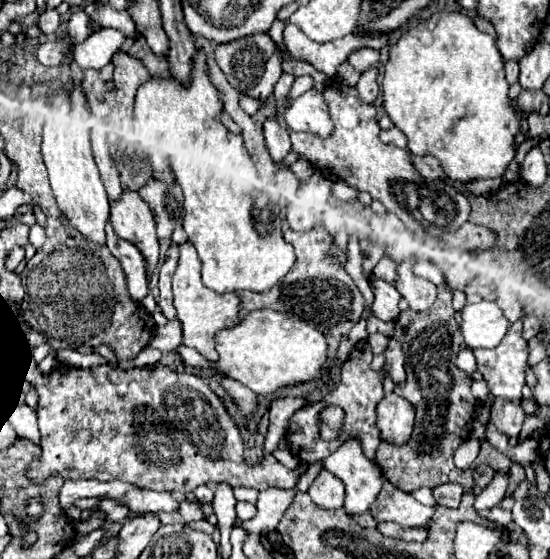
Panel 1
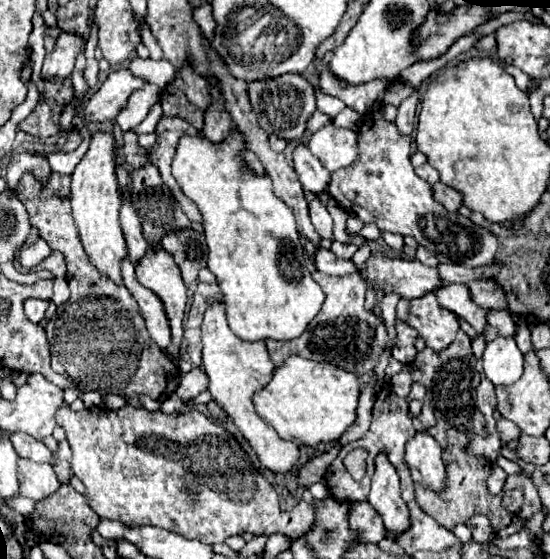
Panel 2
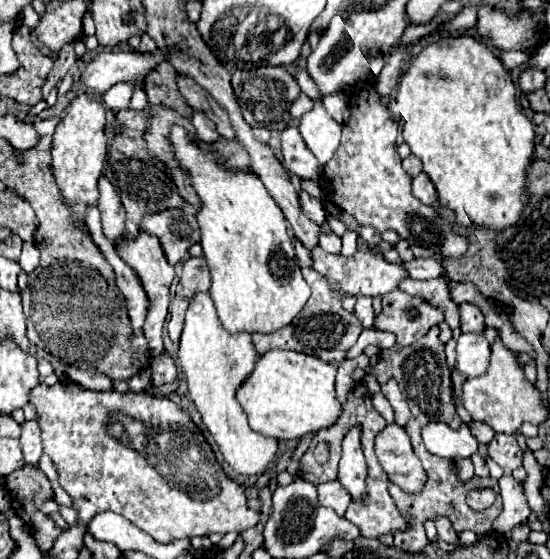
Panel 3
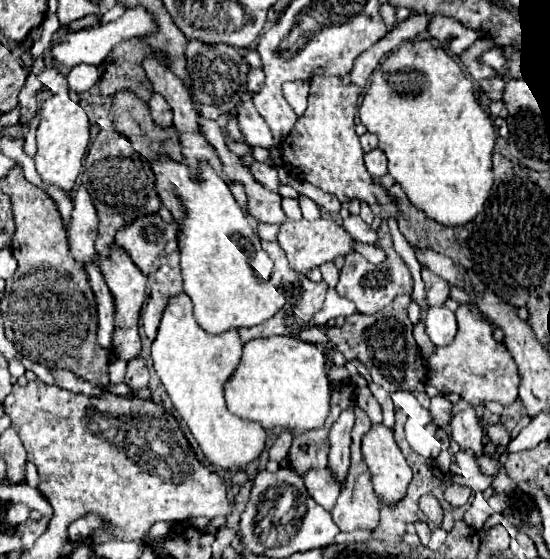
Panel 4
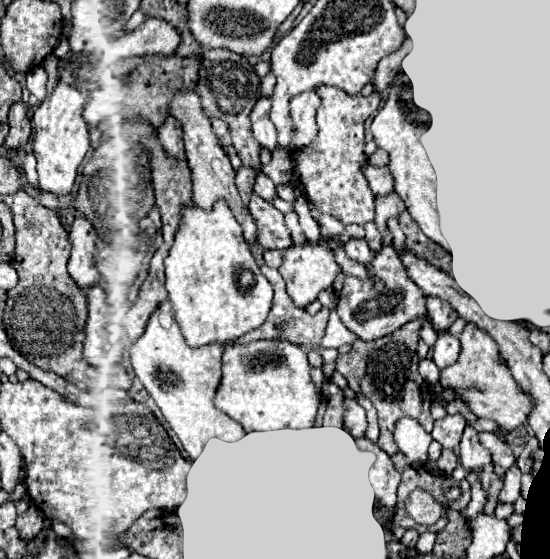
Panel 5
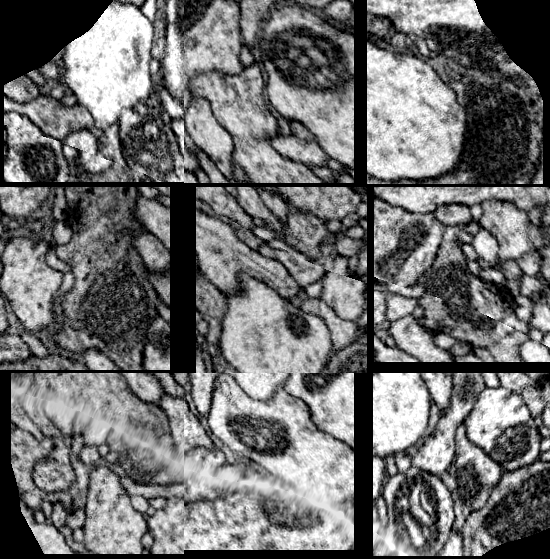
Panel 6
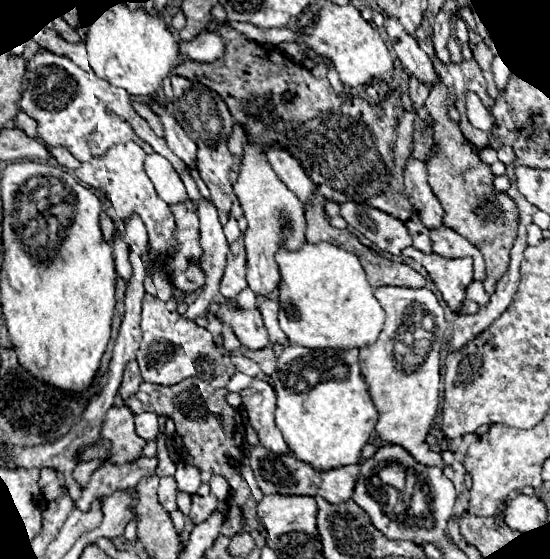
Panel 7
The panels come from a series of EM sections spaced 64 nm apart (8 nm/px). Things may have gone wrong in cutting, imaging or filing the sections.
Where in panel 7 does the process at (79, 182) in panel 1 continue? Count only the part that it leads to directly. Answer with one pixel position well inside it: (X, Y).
(356, 49)

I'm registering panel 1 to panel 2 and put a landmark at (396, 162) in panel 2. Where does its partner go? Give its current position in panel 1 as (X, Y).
(360, 123)

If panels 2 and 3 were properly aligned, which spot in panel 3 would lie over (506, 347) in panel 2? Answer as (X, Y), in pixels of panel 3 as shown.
(476, 343)

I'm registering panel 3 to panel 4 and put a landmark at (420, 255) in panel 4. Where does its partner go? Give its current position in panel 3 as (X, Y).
(459, 283)

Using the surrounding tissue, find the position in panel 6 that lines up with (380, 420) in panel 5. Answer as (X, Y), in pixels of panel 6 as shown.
(492, 355)

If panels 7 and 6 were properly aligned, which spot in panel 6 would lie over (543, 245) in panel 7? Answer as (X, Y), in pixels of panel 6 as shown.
(161, 511)

